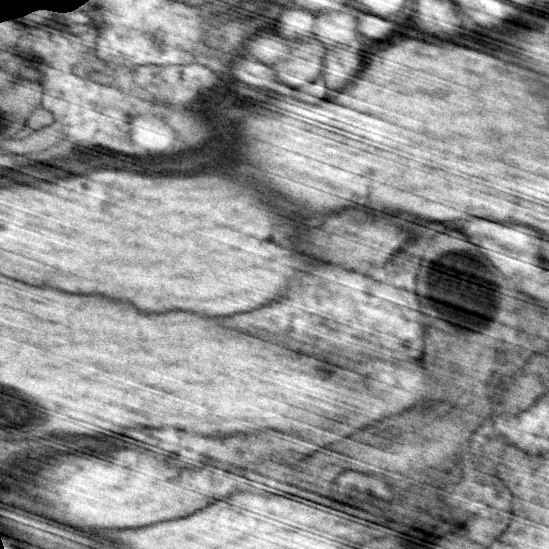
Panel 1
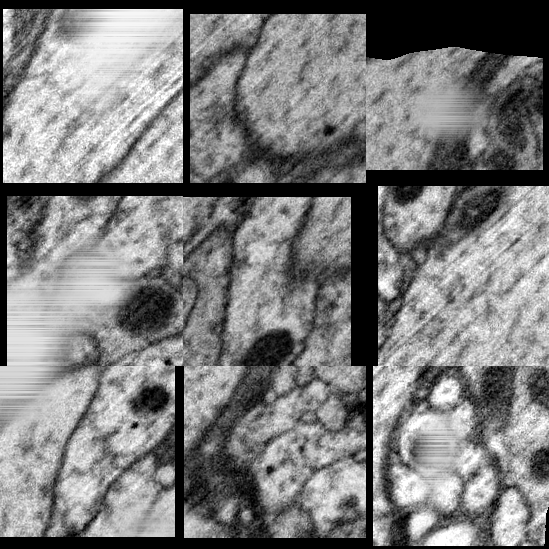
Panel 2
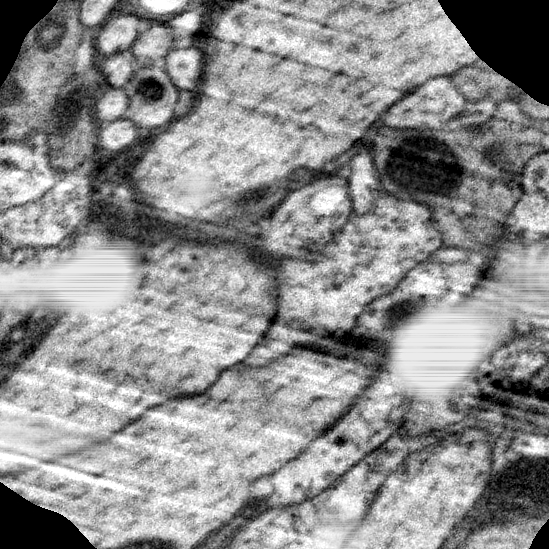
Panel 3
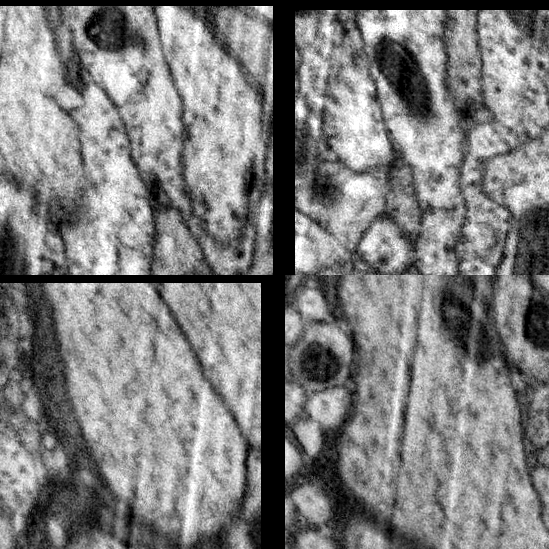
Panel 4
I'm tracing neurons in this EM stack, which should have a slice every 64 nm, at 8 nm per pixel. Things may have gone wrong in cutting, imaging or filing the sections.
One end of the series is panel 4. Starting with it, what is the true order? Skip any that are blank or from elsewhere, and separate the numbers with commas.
4, 2, 3, 1

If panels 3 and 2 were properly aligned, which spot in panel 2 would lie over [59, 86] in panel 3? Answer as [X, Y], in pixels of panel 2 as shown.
[512, 421]

